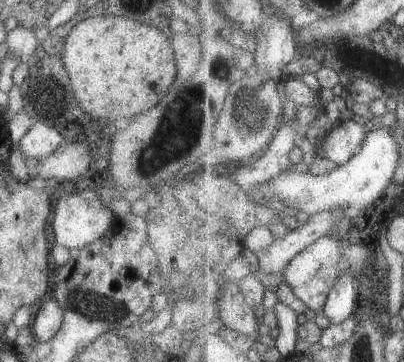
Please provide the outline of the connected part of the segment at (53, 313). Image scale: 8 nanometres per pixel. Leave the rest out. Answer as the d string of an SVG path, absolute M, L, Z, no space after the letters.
M50 296L40 302L31 328L36 342L47 342L58 333L62 327L63 313L58 301Z

